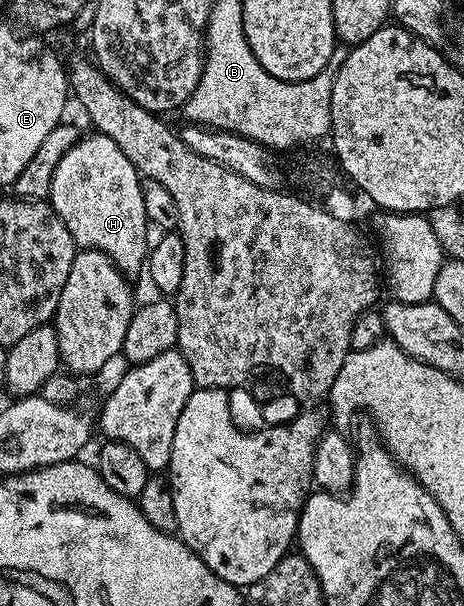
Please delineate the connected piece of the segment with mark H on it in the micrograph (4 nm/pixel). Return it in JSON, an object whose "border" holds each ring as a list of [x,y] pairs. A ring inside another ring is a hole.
{"border":[[[95,132],[94,137],[83,136],[73,147],[64,154],[56,165],[51,175],[51,189],[48,203],[56,211],[56,215],[68,227],[75,246],[79,250],[95,249],[112,259],[112,263],[123,275],[142,273],[146,264],[148,250],[152,244],[152,237],[146,234],[148,222],[144,211],[144,195],[142,194],[143,178],[128,163],[128,155],[112,143],[100,132]]]}

